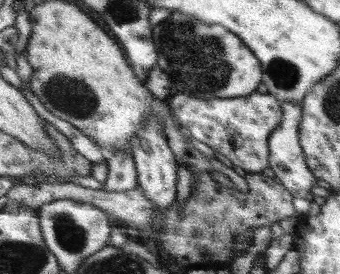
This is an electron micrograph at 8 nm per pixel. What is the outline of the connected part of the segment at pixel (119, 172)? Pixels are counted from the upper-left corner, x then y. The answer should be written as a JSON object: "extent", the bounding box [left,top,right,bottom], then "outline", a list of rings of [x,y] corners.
{"extent":[103,150,137,192],"outline":[[[112,150],[107,153],[108,176],[103,191],[122,192],[137,188],[135,160],[127,150]]]}

